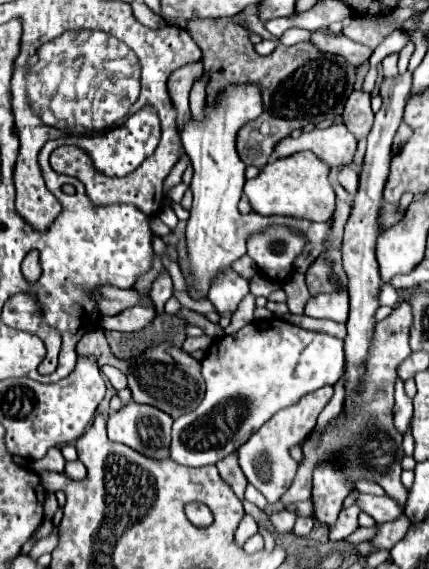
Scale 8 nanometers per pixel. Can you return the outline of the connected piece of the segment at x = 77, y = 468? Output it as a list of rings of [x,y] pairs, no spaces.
[[[68,461],[64,471],[66,471],[66,475],[70,475],[70,479],[84,479],[84,475],[86,475],[86,467],[80,461]]]

